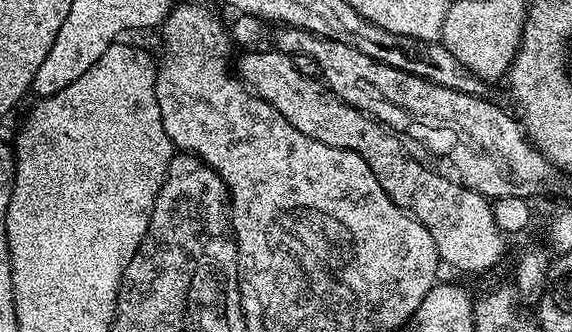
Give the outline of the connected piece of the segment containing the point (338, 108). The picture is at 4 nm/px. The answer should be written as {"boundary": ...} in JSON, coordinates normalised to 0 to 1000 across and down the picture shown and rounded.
{"boundary":[[[481,145],[469,148],[428,157],[416,187],[413,178],[411,211],[421,244],[462,307],[474,313],[502,373],[523,386],[530,410],[635,470],[642,506],[656,518],[656,542],[670,554],[670,578],[753,699],[764,774],[776,798],[780,789],[788,810],[808,813],[813,825],[841,825],[881,771],[886,708],[865,669],[857,599],[715,476],[713,458],[701,443],[703,419],[680,383],[593,301],[566,244],[530,229],[507,166],[491,163]]]}

